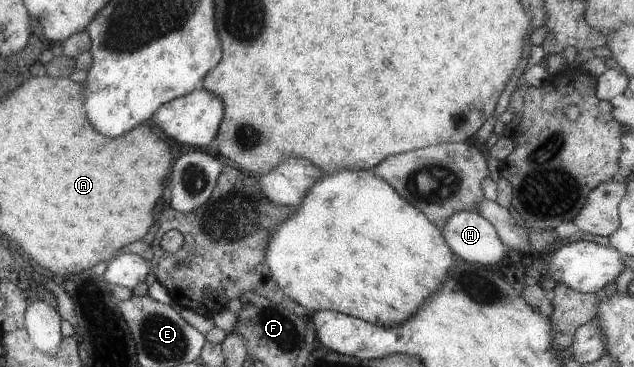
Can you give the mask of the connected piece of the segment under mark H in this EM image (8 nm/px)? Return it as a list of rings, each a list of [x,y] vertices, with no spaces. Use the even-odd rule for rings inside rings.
[[[478,212],[455,213],[442,232],[452,251],[470,263],[496,265],[506,257],[508,247],[497,229]]]

